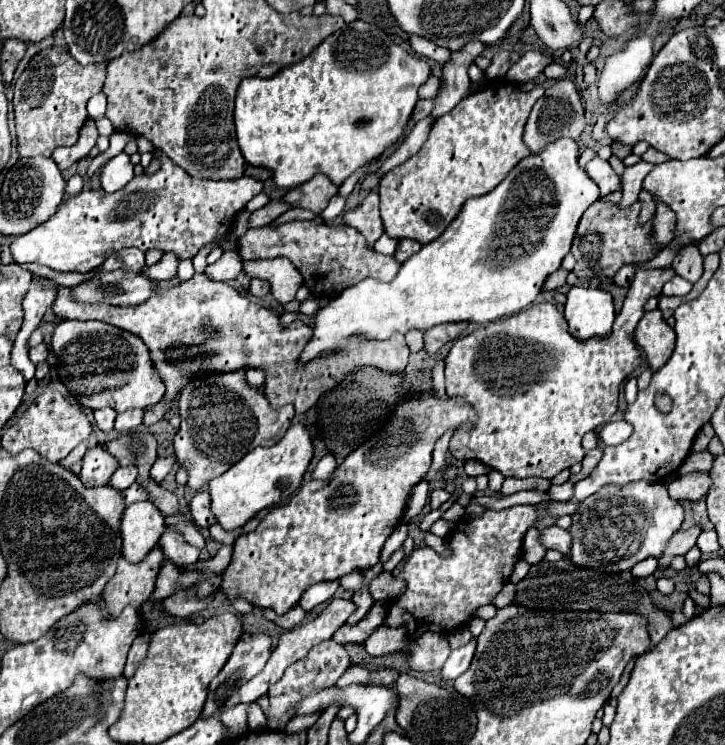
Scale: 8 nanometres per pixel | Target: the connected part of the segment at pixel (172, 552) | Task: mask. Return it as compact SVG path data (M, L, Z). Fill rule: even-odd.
M166 525L164 531L162 531L162 535L160 535L160 547L164 549L164 555L166 555L172 563L176 563L178 567L188 565L188 563L196 563L196 561L198 561L198 555L200 555L200 551L198 551L196 547L188 545L188 543L184 541L182 533L176 531L176 529L170 527L170 525Z

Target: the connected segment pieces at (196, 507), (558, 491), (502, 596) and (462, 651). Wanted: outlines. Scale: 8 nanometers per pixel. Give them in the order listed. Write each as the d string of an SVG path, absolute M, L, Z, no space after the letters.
M206 489L196 491L196 493L192 495L190 515L192 515L194 523L200 525L200 527L210 527L212 523L216 523L214 515L210 513L210 501L208 501L208 491L206 491Z
M564 483L564 485L552 485L548 489L548 497L556 499L556 501L568 501L568 493L572 493L572 485L574 483Z
M506 583L506 585L502 587L502 591L498 593L498 597L494 597L494 599L492 599L492 603L494 603L498 609L506 607L506 605L514 599L514 591L516 591L514 583Z
M470 641L464 647L452 649L450 657L446 659L444 667L440 669L440 679L442 681L454 681L454 679L458 679L468 669L468 665L470 665L470 661L474 657L474 649L476 649L476 641Z

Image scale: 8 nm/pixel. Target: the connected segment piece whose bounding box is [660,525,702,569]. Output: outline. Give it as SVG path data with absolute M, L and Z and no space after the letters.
M694 525L694 527L686 529L686 531L676 531L674 537L672 537L672 543L668 543L664 561L660 561L660 569L666 569L674 555L686 555L686 551L696 545L696 539L698 539L700 531L702 531L700 525Z

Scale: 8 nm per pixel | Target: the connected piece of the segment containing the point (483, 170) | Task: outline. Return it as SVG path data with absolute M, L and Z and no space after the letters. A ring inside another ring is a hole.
M494 81L472 91L452 111L438 117L422 149L380 181L380 215L386 235L430 243L448 227L466 199L496 187L520 159L530 155L522 133L532 105L542 95L544 85L524 91L516 83Z

